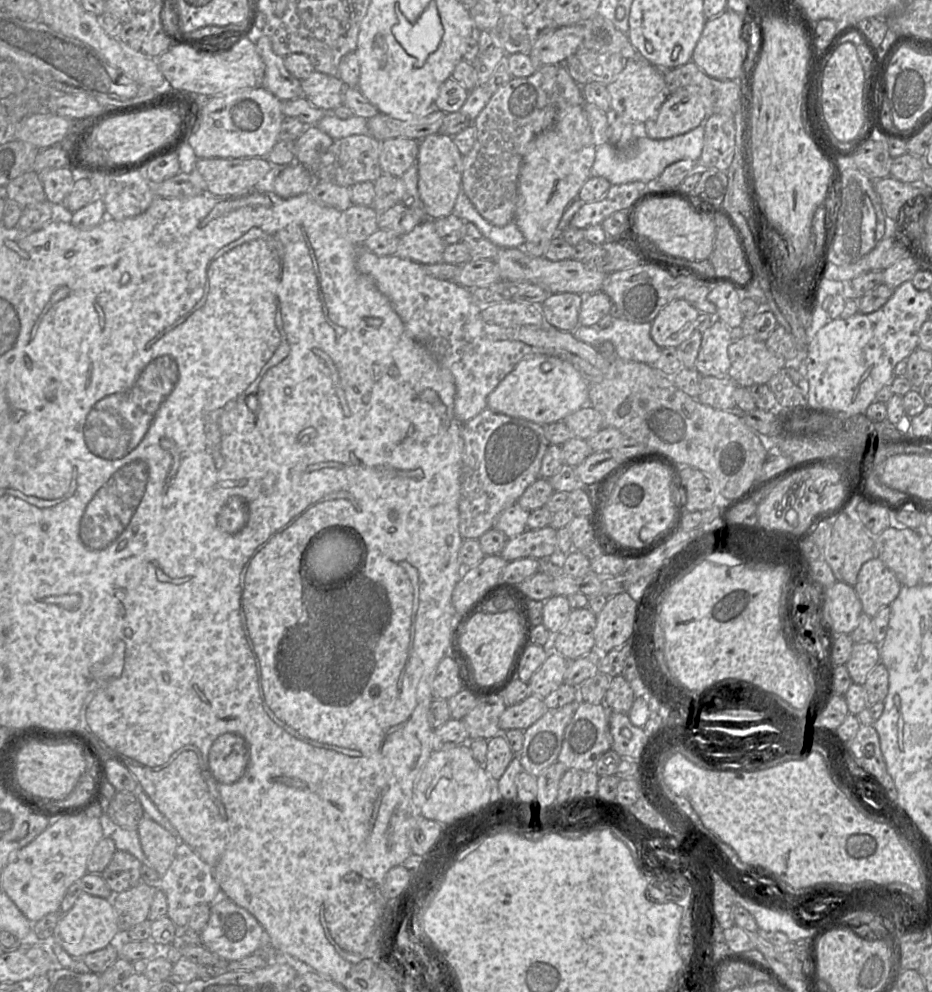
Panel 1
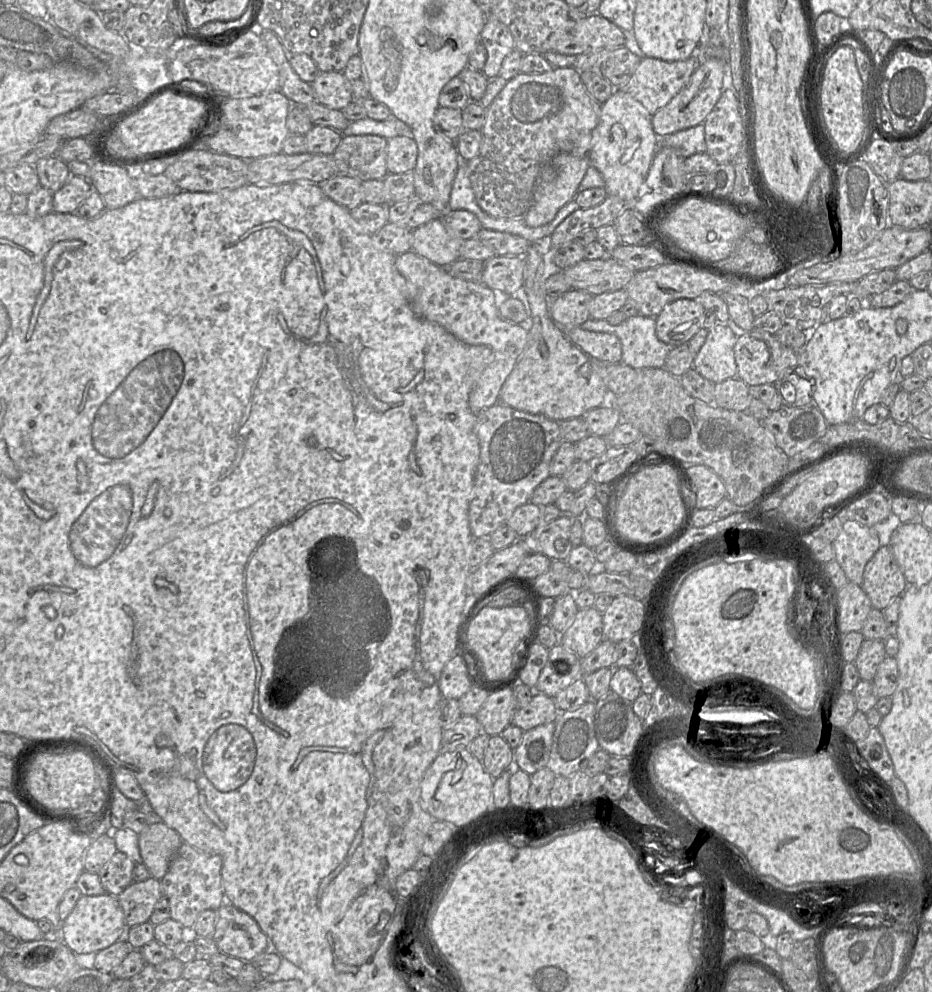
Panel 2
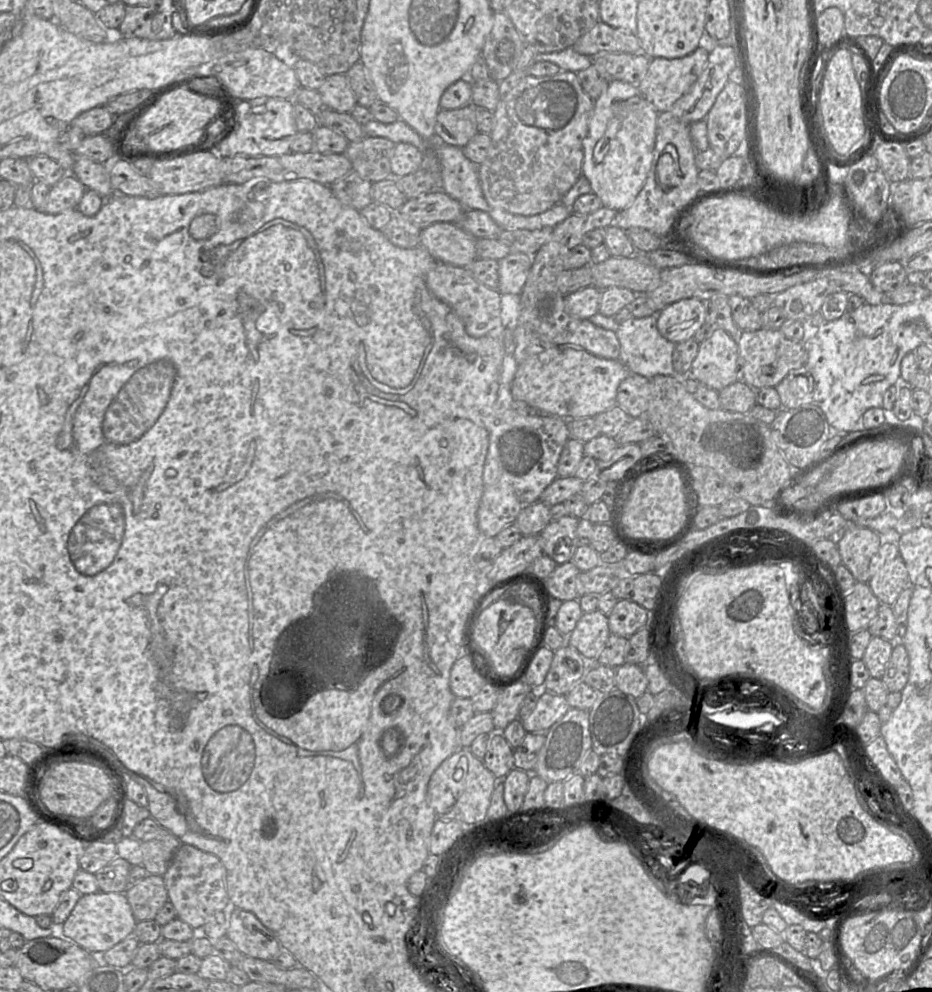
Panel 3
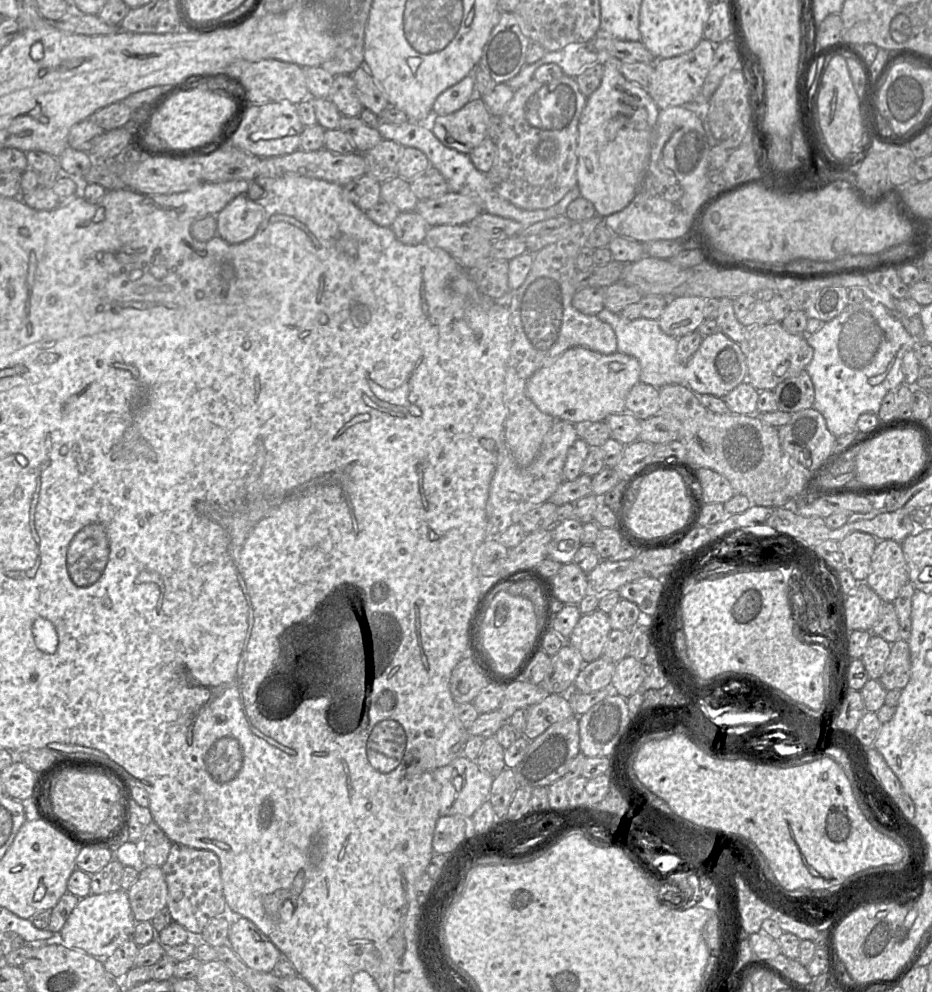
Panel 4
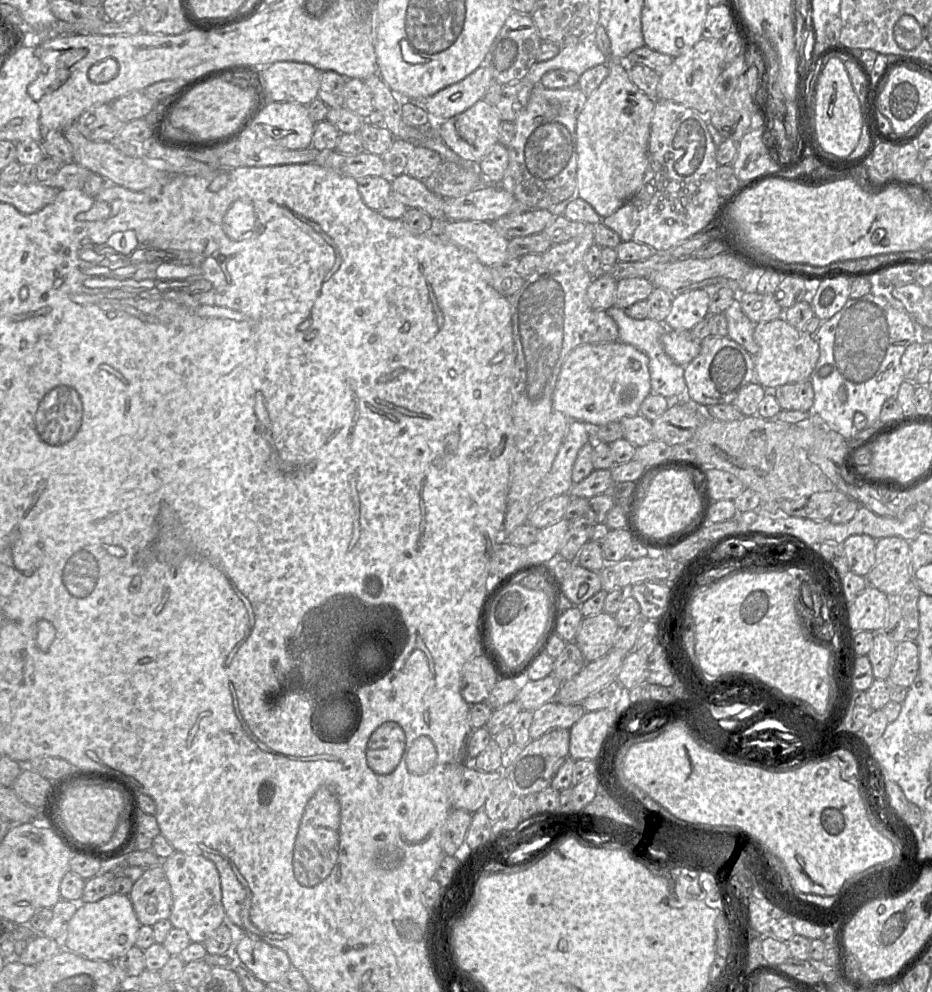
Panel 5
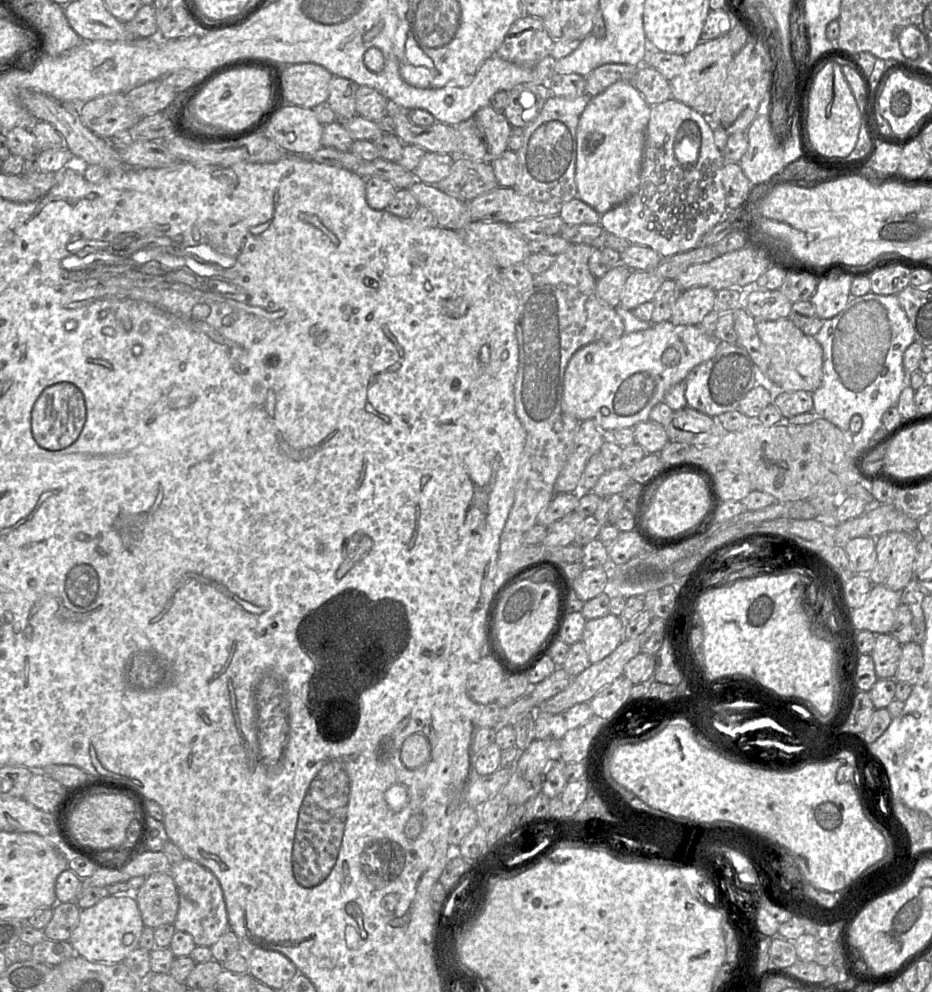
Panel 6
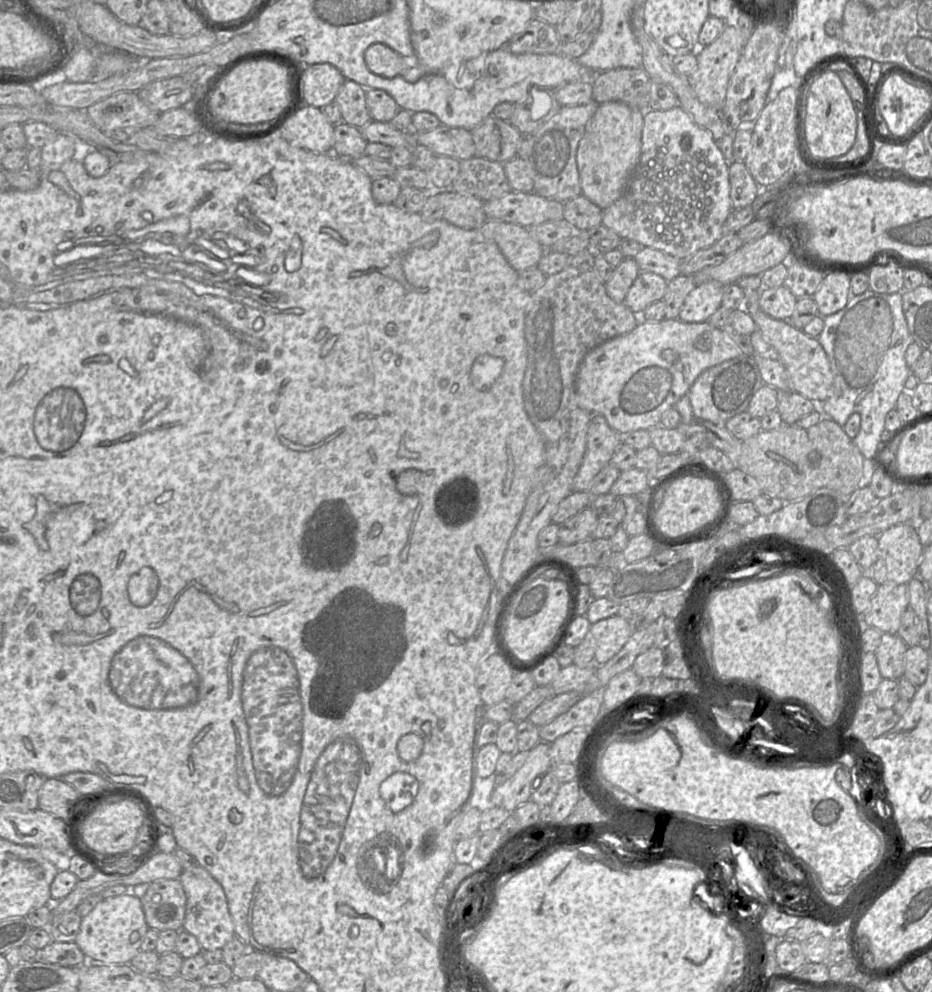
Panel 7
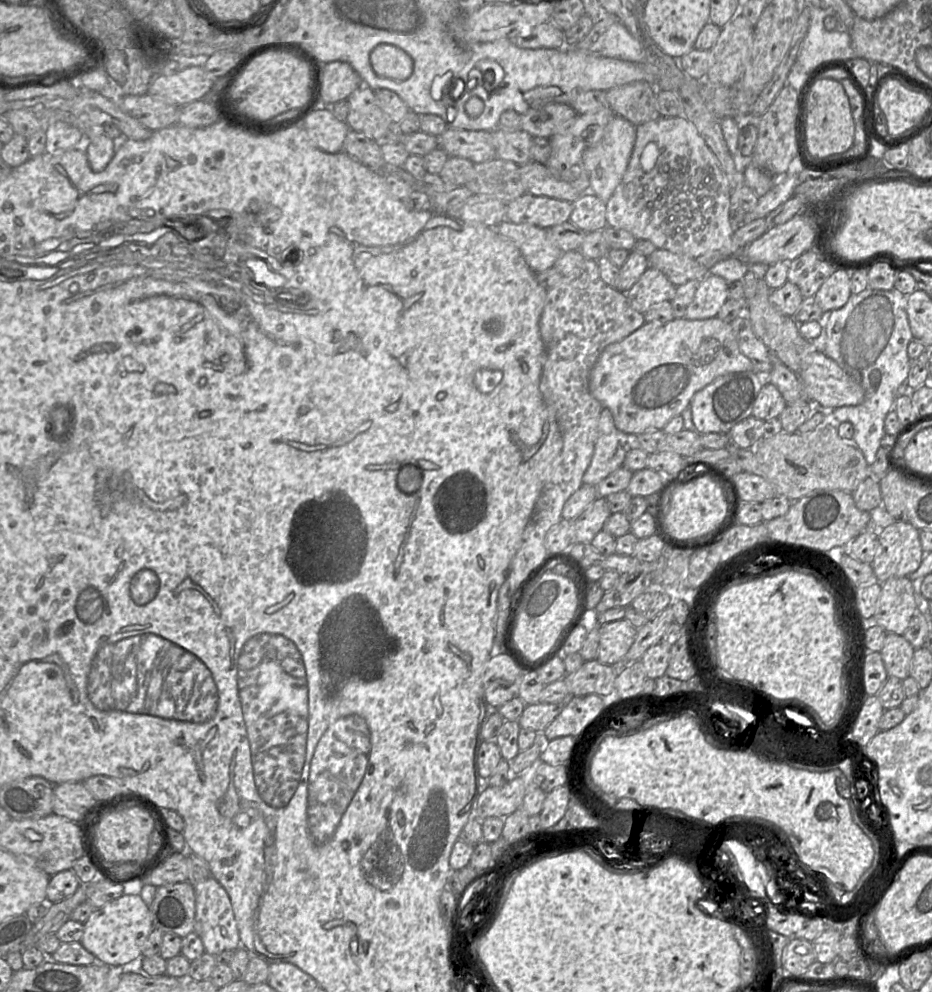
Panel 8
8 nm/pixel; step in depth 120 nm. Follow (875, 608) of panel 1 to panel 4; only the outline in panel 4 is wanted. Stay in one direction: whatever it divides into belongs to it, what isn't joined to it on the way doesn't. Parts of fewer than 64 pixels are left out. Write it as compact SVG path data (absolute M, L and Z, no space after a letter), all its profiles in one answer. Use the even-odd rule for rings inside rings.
M879 540L871 557L870 573L865 583L883 602L893 602L908 582L908 566L901 542Z

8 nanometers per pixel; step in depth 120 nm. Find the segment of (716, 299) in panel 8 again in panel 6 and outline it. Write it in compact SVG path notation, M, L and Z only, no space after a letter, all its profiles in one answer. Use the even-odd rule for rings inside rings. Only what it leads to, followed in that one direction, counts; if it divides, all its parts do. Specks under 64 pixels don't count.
M692 287L682 292L673 308L674 324L698 325L714 309L715 290L708 287Z

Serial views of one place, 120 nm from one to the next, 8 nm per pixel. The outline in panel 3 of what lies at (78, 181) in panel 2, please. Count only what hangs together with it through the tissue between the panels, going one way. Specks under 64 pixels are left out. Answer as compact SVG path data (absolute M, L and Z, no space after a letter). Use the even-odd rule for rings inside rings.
M68 173L51 187L41 209L37 210L49 214L58 214L77 209L85 191L86 187L74 175Z

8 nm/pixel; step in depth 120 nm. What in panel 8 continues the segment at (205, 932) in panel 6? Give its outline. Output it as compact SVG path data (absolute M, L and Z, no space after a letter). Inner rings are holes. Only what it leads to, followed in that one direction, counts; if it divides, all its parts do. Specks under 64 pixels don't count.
M214 877L193 885L196 899L194 932L201 938L205 951L215 956L225 950L238 949L241 946L239 929L230 897L224 887Z

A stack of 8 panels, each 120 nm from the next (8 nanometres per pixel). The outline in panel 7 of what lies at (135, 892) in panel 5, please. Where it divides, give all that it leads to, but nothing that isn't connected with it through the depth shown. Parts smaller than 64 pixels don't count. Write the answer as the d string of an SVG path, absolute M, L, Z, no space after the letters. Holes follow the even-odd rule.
M158 879L140 898L149 928L157 931L183 928L187 897L179 879Z

